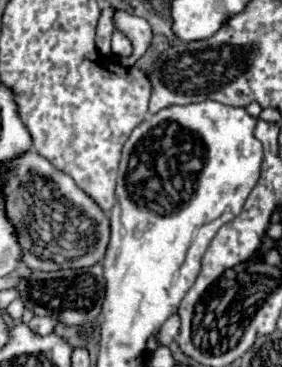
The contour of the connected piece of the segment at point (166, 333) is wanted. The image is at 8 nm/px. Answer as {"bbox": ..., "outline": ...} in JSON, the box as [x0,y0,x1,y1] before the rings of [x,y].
{"bbox":[158,314,180,346],"outline":[[[172,314],[160,328],[160,334],[158,334],[158,342],[162,346],[168,346],[176,336],[178,336],[178,330],[180,330],[180,318],[176,314]]]}

